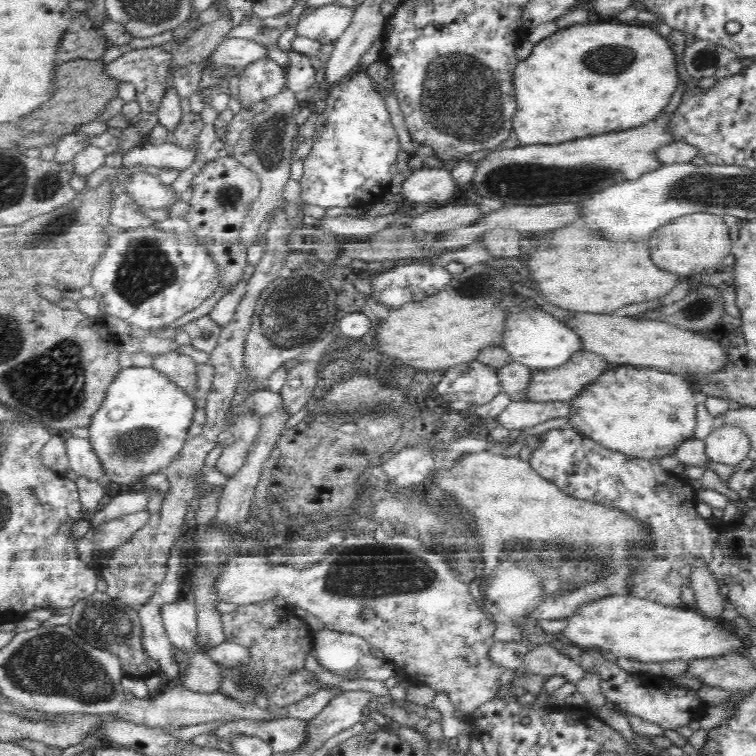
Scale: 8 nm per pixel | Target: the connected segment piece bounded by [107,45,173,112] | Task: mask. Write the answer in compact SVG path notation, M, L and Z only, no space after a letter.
M162 45L136 47L110 62L107 72L115 78L132 82L141 110L156 112L166 92L165 78L172 51L164 50Z

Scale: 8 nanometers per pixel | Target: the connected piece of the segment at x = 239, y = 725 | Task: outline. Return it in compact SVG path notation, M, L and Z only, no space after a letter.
M280 717L274 719L241 718L230 720L220 726L214 734L228 740L236 733L254 734L269 743L274 753L294 754L310 742L310 722L312 719Z

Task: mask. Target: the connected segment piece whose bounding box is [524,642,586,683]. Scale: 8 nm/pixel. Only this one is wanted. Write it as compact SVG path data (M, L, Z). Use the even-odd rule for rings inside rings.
M542 642L537 646L531 646L524 656L527 666L526 671L536 672L543 675L564 676L568 682L577 683L584 680L586 670L577 664L568 655L562 654L553 643Z

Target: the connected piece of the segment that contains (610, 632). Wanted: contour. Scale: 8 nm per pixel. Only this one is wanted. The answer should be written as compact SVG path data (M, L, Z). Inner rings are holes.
M636 594L618 595L602 598L584 606L576 616L568 618L567 626L561 637L566 641L583 648L598 647L608 649L633 660L644 661L651 665L655 662L669 660L699 661L708 658L723 657L730 653L745 653L749 646L749 639L738 632L734 623L719 617L708 617L696 609L688 606L661 605L654 601L640 598Z

